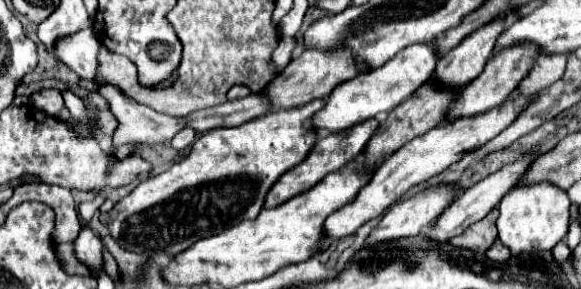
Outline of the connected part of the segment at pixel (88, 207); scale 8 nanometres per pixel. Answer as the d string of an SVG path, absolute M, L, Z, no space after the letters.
M95 197L93 200L85 201L78 206L79 214L82 215L81 229L85 229L85 227L87 227L89 219L93 217L94 213L99 209L99 205L101 205L103 201L105 201L103 197Z

